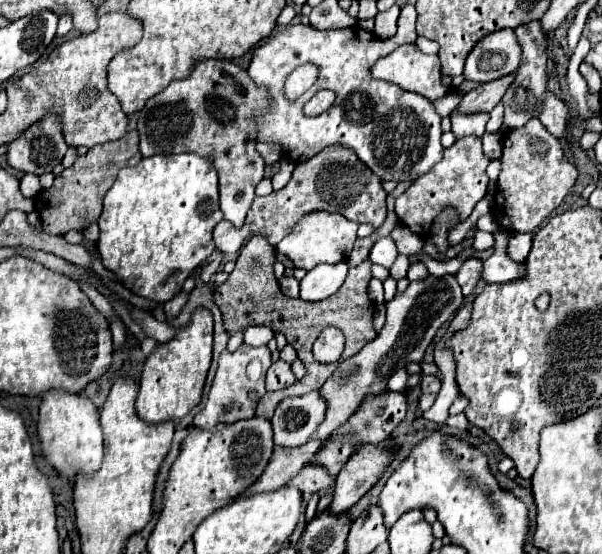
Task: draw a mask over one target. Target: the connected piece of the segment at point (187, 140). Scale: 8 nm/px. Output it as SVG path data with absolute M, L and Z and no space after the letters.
M226 59L202 61L196 65L188 79L172 81L162 93L146 101L144 109L138 113L140 153L142 157L186 151L206 155L220 177L220 209L224 213L224 219L228 219L236 227L242 227L246 213L250 211L254 201L254 189L264 179L266 167L262 155L256 151L258 141L254 139L254 119L250 119L250 115L254 115L254 107L258 107L258 111L264 111L272 107L272 101L266 87L258 87L244 67Z

